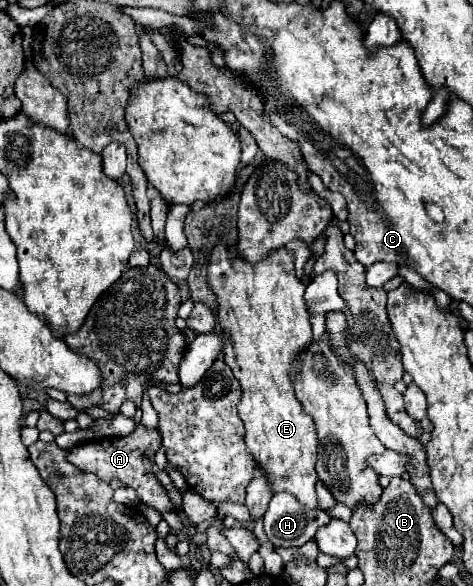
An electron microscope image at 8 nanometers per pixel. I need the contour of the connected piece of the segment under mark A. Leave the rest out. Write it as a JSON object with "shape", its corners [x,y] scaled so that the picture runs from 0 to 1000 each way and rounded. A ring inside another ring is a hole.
{"shape":[[[292,724],[288,734],[271,744],[258,747],[220,747],[220,751],[203,751],[203,754],[182,754],[169,761],[152,761],[140,771],[140,785],[148,792],[156,792],[165,802],[173,805],[190,805],[199,812],[207,812],[216,823],[233,826],[233,819],[254,819],[262,829],[275,829],[288,836],[292,850],[309,860],[330,867],[334,874],[368,874],[364,857],[355,853],[355,843],[347,836],[347,829],[334,823],[334,816],[317,805],[309,805],[304,799],[304,780],[326,782],[342,759],[342,746],[332,732],[311,732]]]}

